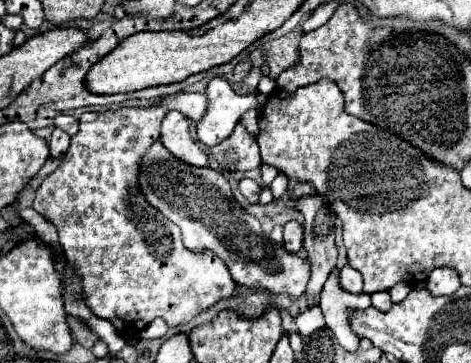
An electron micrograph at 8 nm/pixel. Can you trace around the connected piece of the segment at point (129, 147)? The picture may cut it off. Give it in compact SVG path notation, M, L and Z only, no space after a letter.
M203 94L163 96L145 108L119 108L107 112L87 112L79 118L79 132L71 138L71 146L61 166L51 172L37 190L33 208L57 228L67 266L73 268L83 282L83 300L99 318L109 320L123 338L137 336L151 320L163 318L169 326L181 326L197 314L209 310L223 298L235 296L235 282L223 262L215 254L193 254L181 242L181 230L169 222L159 210L151 208L137 188L139 160L145 150L159 138L161 120L169 110L179 110L193 122L203 118L207 98Z

